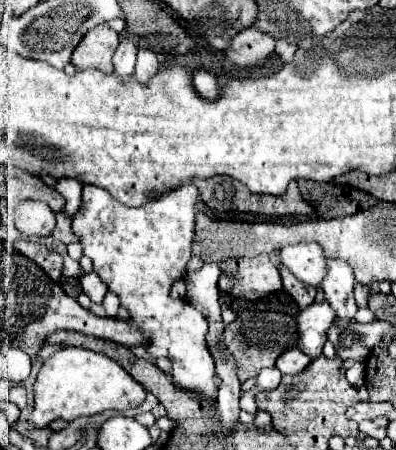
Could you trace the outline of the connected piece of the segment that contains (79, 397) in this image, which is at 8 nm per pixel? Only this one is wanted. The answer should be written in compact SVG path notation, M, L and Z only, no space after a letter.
M65 346L45 360L33 384L33 394L35 404L29 414L29 424L37 428L45 428L57 418L71 422L79 416L93 416L105 410L137 408L145 400L145 388L141 388L115 360L75 346Z

